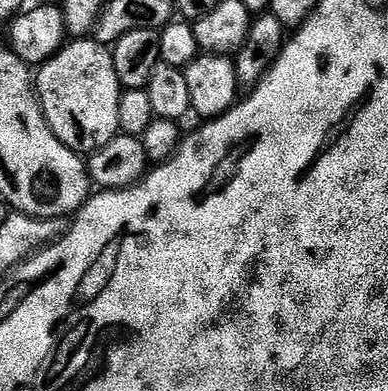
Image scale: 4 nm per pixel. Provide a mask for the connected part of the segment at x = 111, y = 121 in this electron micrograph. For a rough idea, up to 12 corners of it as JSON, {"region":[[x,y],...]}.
{"region":[[65,42],[34,90],[72,151],[121,134],[111,50]]}

